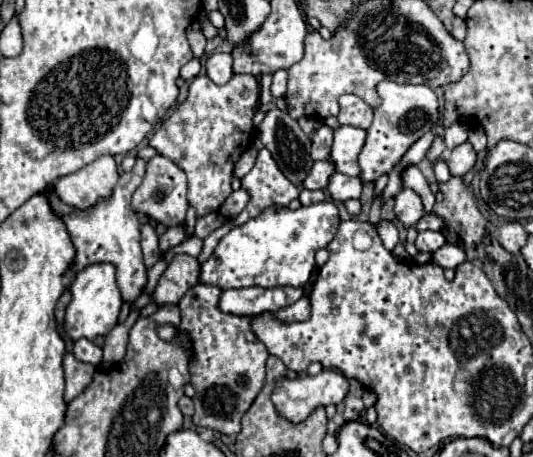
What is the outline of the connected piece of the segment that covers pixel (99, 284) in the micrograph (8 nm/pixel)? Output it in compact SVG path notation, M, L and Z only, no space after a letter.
M94 263L78 271L74 283L70 285L70 293L72 301L66 307L66 321L64 321L64 329L70 339L74 341L82 337L94 339L98 335L106 335L116 325L122 307L122 297L116 283L116 267L112 263Z

